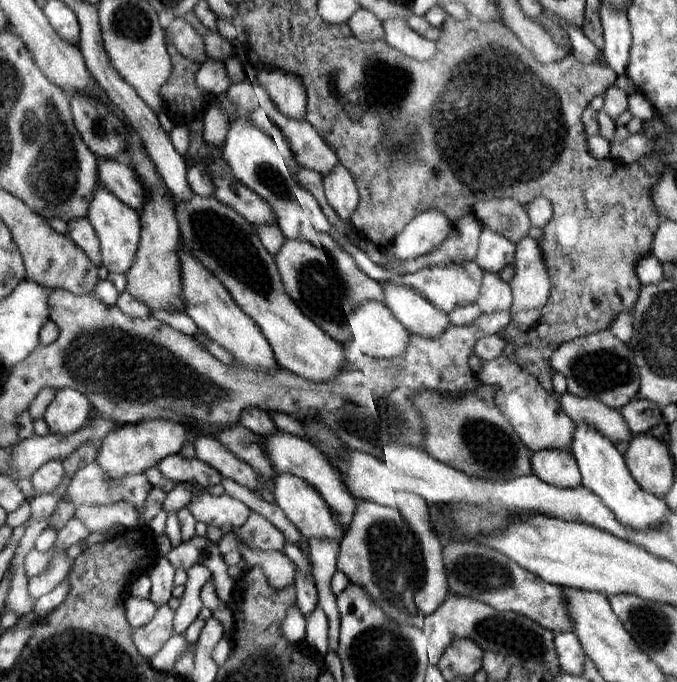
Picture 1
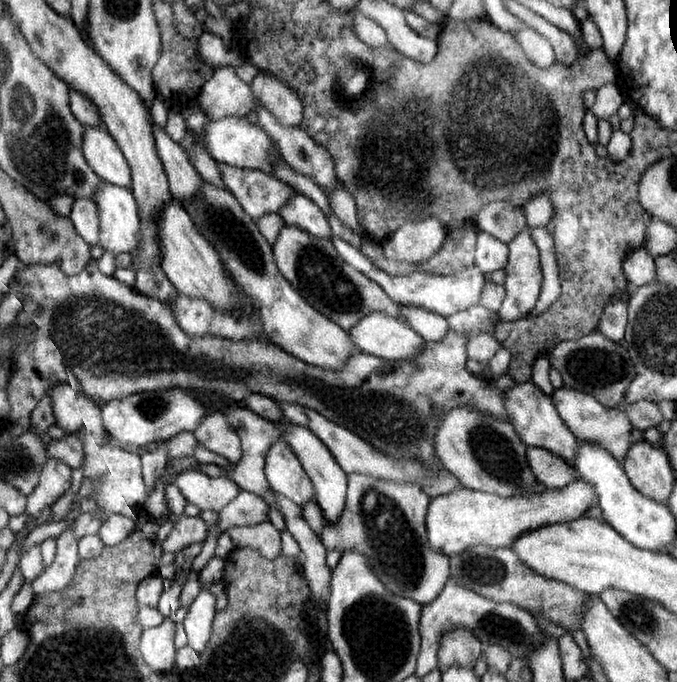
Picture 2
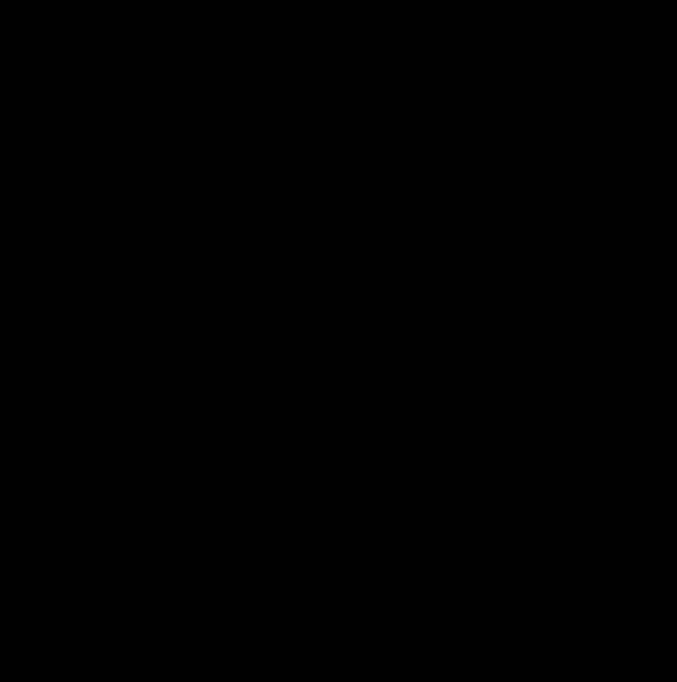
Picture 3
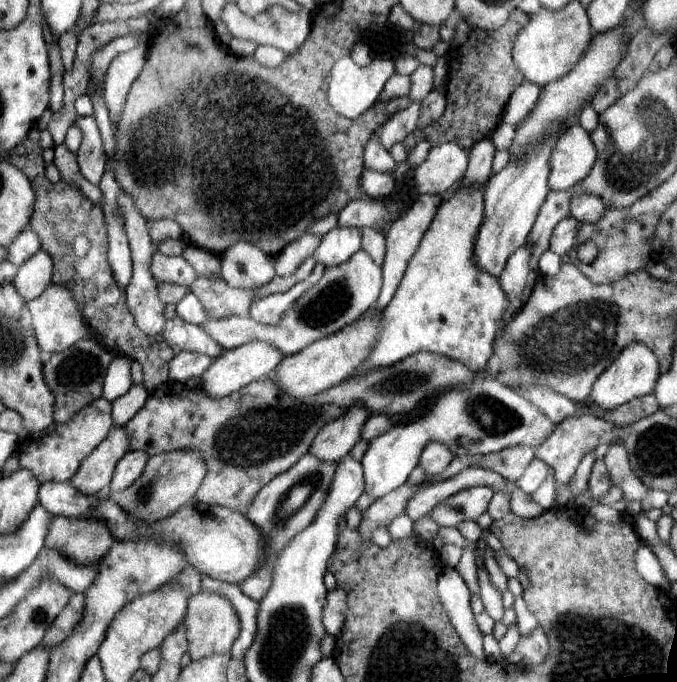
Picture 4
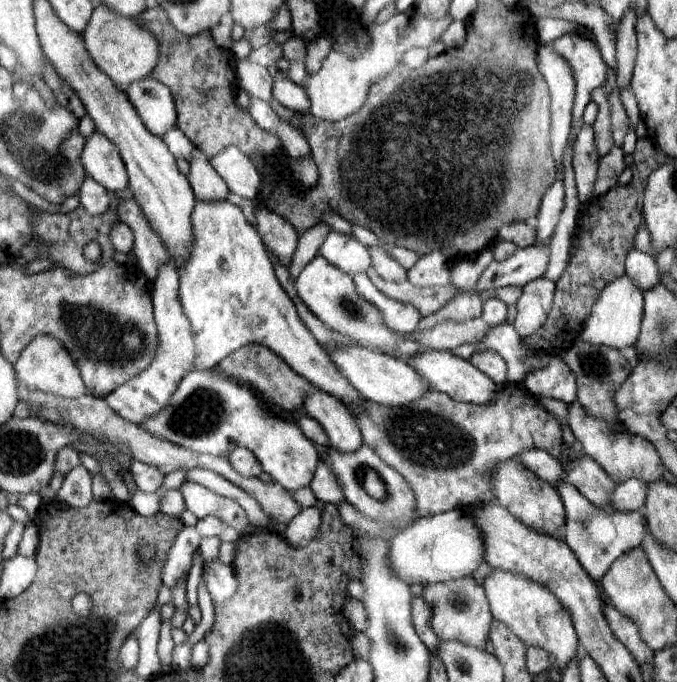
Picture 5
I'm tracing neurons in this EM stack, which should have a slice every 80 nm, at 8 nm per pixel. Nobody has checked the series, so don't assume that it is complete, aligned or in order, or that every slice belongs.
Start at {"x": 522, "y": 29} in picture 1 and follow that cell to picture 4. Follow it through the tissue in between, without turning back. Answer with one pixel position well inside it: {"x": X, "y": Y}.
{"x": 121, "y": 72}

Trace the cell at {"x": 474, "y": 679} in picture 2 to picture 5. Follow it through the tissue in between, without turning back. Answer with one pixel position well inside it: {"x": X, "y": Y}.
{"x": 477, "y": 677}

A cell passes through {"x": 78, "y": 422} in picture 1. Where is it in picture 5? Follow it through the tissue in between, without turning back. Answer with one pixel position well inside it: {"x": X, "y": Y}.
{"x": 46, "y": 365}

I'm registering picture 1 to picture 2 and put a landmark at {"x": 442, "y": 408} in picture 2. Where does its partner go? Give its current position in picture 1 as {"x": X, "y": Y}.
{"x": 446, "y": 409}

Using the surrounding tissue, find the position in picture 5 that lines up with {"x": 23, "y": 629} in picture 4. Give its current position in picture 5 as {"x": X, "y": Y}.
{"x": 653, "y": 629}

